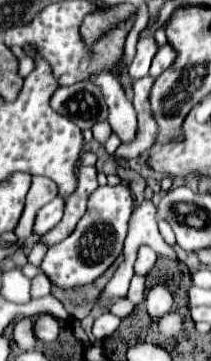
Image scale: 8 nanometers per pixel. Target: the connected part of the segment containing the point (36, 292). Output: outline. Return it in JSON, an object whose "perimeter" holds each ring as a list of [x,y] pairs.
{"perimeter":[[[38,272],[32,278],[32,298],[42,298],[48,294],[50,294],[50,280],[42,272]]]}

